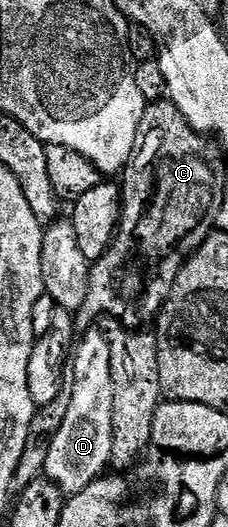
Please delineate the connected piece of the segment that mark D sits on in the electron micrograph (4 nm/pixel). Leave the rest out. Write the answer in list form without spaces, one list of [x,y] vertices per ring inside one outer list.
[[[91,328],[85,331],[81,338],[82,343],[79,344],[78,351],[75,354],[73,351],[72,354],[72,367],[75,372],[72,402],[60,430],[51,441],[44,471],[45,477],[51,478],[66,496],[88,488],[88,484],[103,477],[104,471],[110,466],[112,456],[112,352],[108,348],[108,340],[101,329]]]

